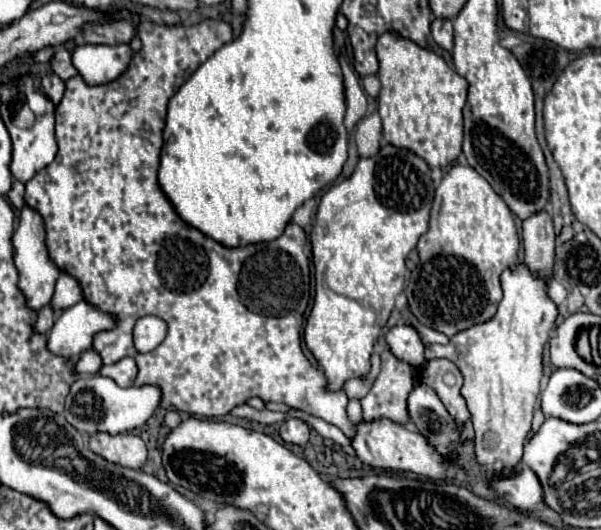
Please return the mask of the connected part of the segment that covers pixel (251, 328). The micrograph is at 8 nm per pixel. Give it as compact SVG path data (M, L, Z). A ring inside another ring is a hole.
M204 19L192 27L164 27L164 25L154 25L150 21L140 21L140 25L136 27L138 37L142 39L142 49L138 53L132 55L130 67L126 69L124 75L120 75L116 81L112 83L104 83L104 85L86 85L86 81L82 81L82 77L74 77L70 81L66 81L66 93L64 99L56 105L56 141L58 141L58 155L54 159L54 163L50 163L48 167L44 167L42 171L38 171L28 183L26 183L26 195L24 201L28 207L32 207L34 211L38 211L44 219L46 225L46 247L48 253L52 257L52 261L58 265L58 269L70 273L74 279L78 279L84 299L96 307L102 313L108 313L114 317L116 327L110 331L100 331L94 337L94 349L100 353L104 365L112 365L114 361L120 361L122 357L134 357L138 363L138 377L136 377L136 385L156 385L162 391L162 401L160 407L162 409L174 409L174 411L184 411L188 415L194 417L222 417L222 415L230 415L232 409L246 405L252 397L260 397L262 401L278 401L278 403L286 403L294 409L306 411L314 417L320 417L332 425L336 425L348 439L350 433L354 433L354 421L348 419L346 407L348 407L348 397L344 391L326 391L326 377L320 369L314 369L310 365L310 361L304 357L302 347L300 347L300 325L302 325L302 315L308 307L310 301L310 271L308 271L308 257L304 255L304 245L306 245L306 235L304 229L298 227L296 223L290 223L286 227L286 231L270 241L270 243L256 243L256 245L246 245L246 247L236 247L236 249L226 249L220 243L212 241L210 237L202 235L198 229L186 225L178 213L174 211L174 207L170 205L170 201L166 199L166 195L162 193L158 179L156 179L156 171L158 171L158 157L160 157L160 149L162 149L162 129L164 129L164 119L166 119L166 105L168 99L178 91L178 87L186 81L186 77L190 75L190 71L196 71L198 65L202 65L210 53L214 53L216 49L220 49L224 43L230 43L234 39L234 31L232 25L220 19ZM146 315L156 315L160 319L166 321L168 325L168 333L166 339L150 353L140 355L134 349L134 341L132 341L132 329L136 325L136 321L140 317Z

